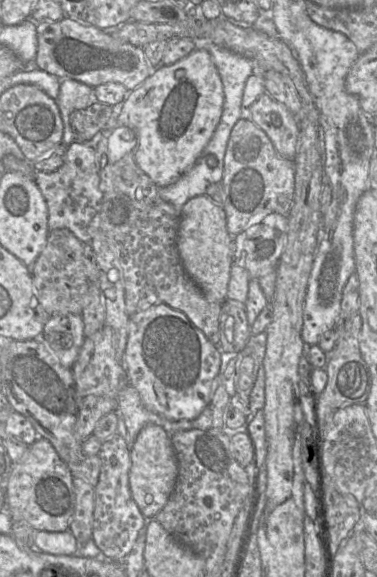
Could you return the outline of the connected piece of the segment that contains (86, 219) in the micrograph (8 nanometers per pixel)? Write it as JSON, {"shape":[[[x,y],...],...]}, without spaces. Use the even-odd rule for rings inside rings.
{"shape":[[[73,141],[66,149],[62,166],[53,172],[35,172],[34,180],[47,204],[49,232],[66,228],[81,242],[90,243],[100,231],[103,197],[94,143]]]}

